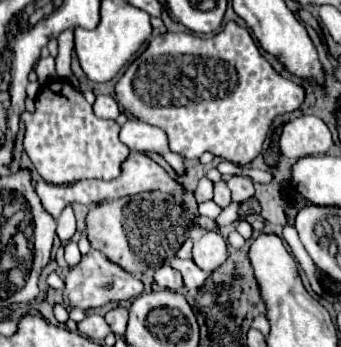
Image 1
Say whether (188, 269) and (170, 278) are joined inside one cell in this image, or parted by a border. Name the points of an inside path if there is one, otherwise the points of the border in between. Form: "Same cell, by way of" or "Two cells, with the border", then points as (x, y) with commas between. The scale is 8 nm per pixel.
Two cells, with the border (167, 263), (173, 269), (179, 271), (181, 277), (186, 282)

